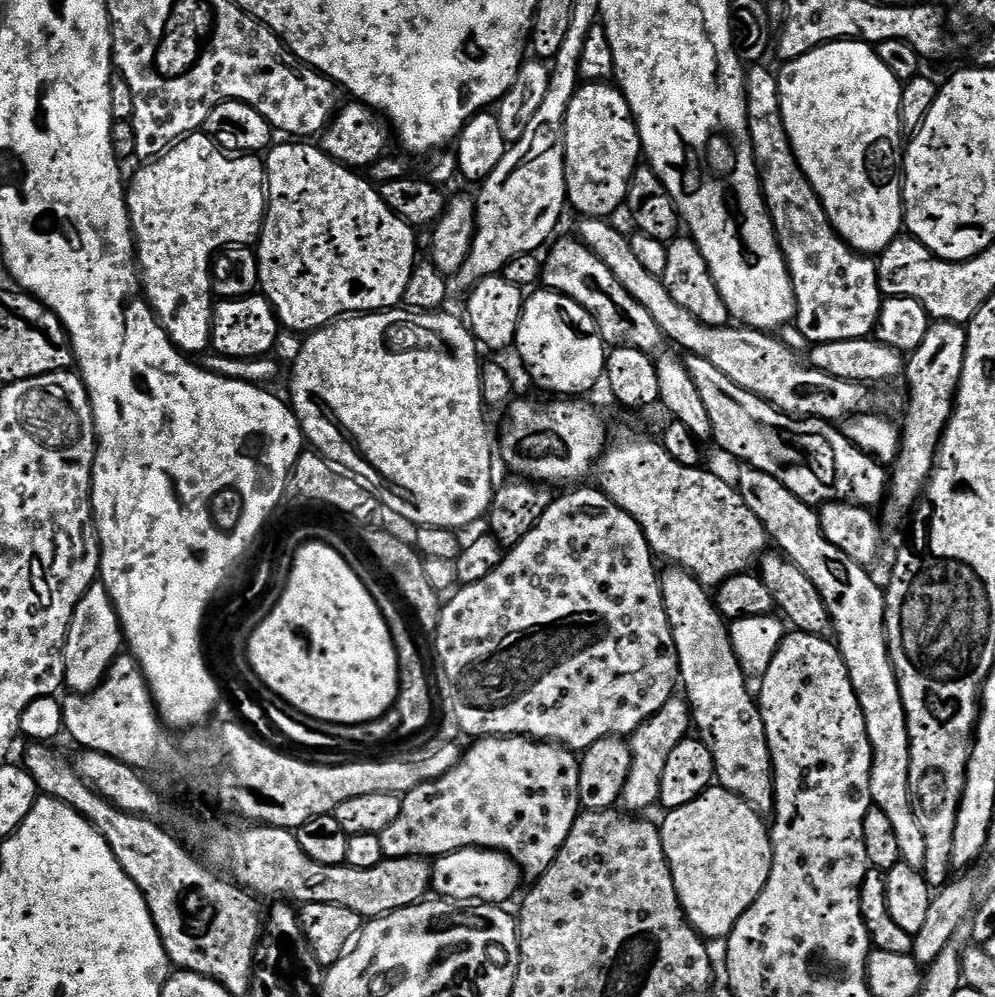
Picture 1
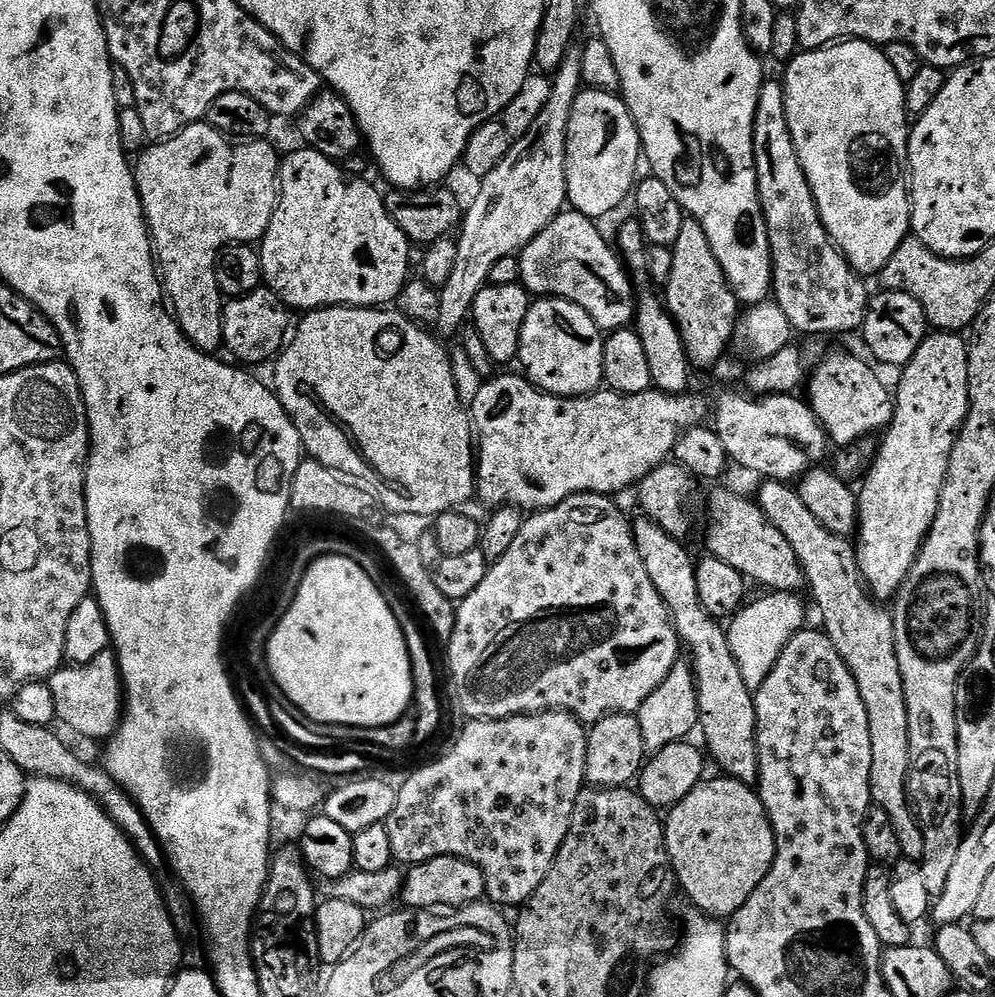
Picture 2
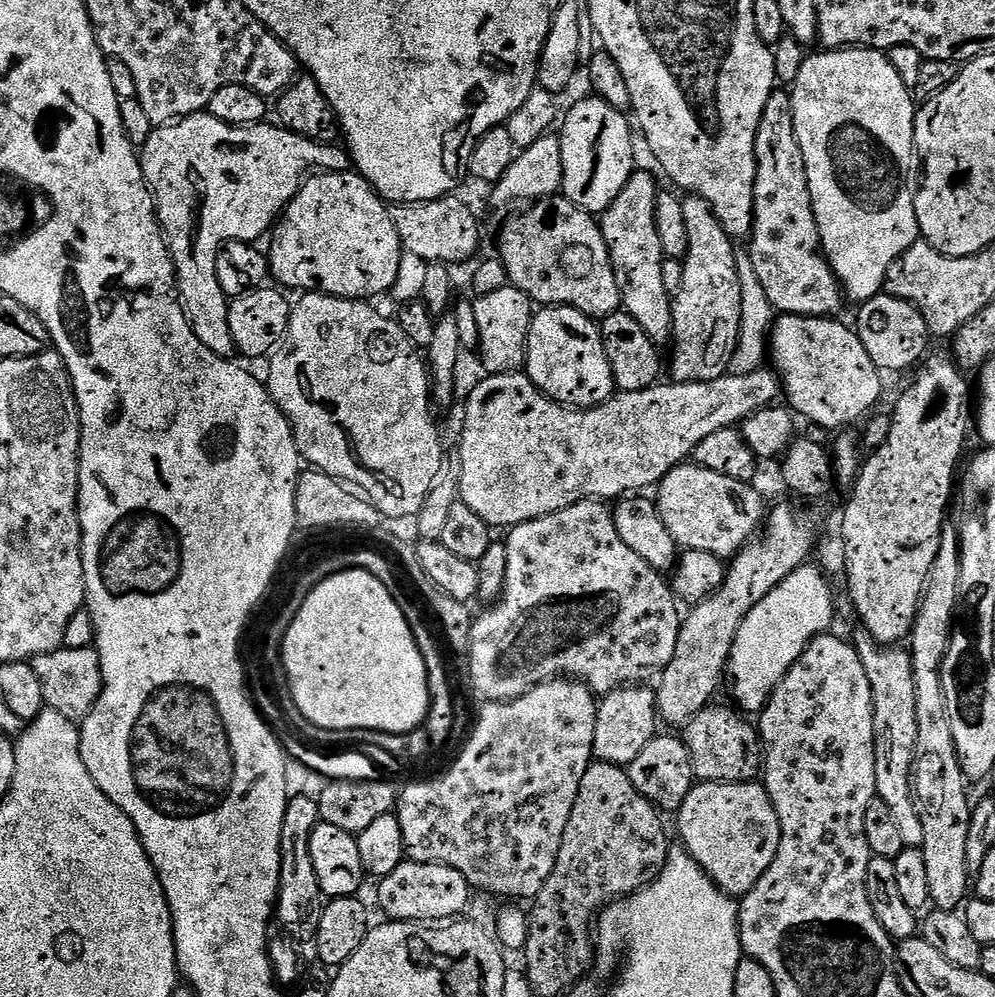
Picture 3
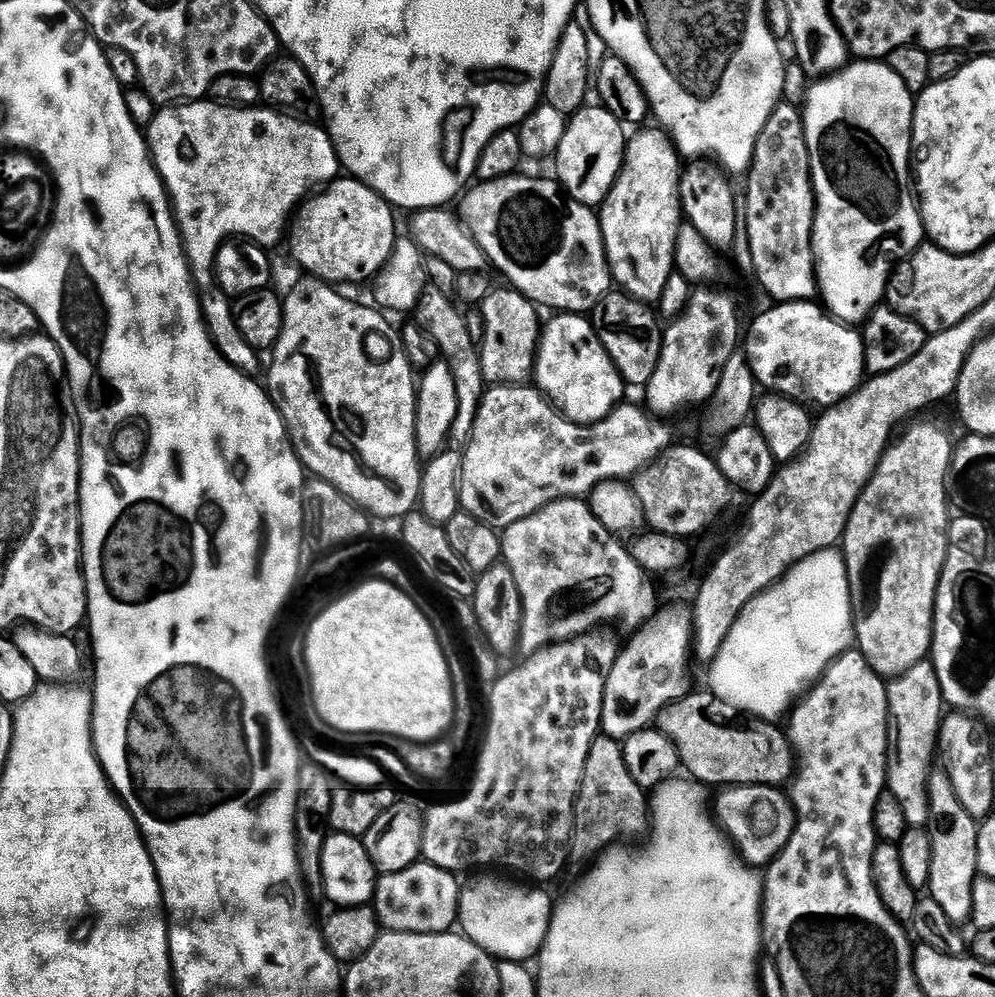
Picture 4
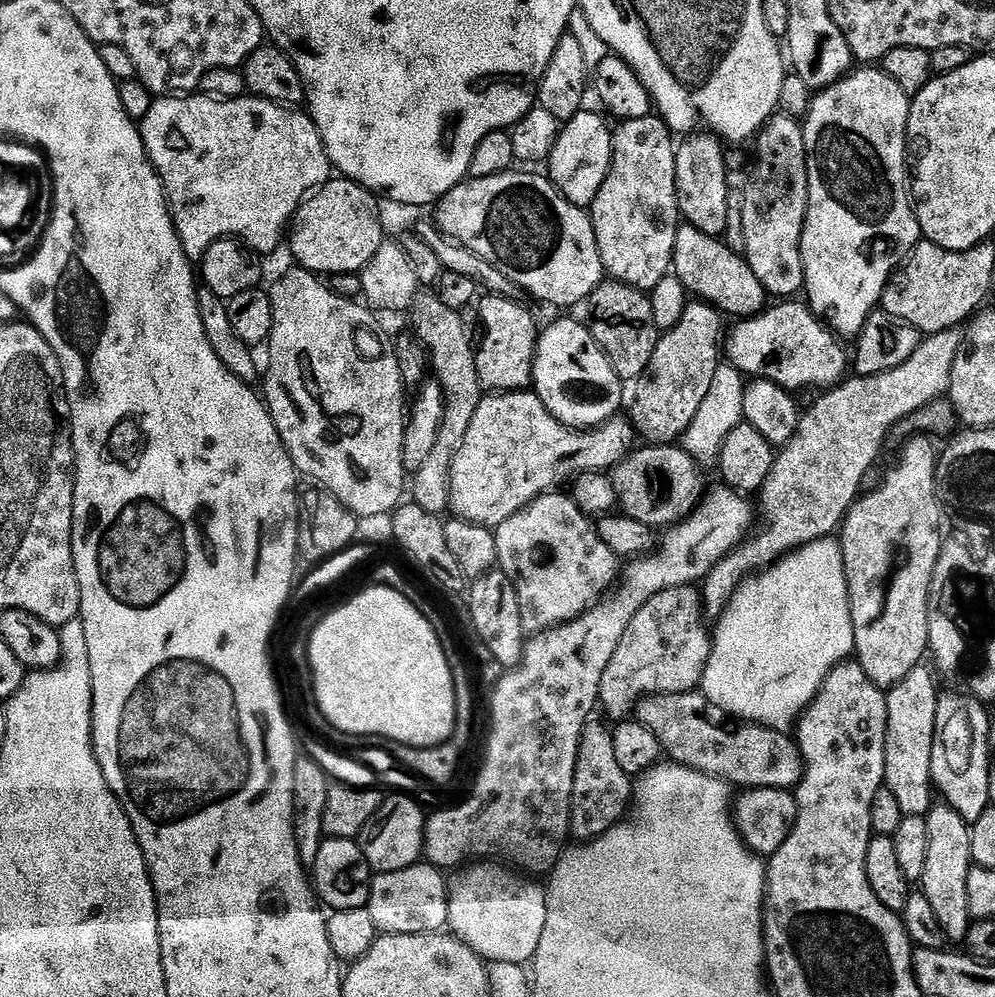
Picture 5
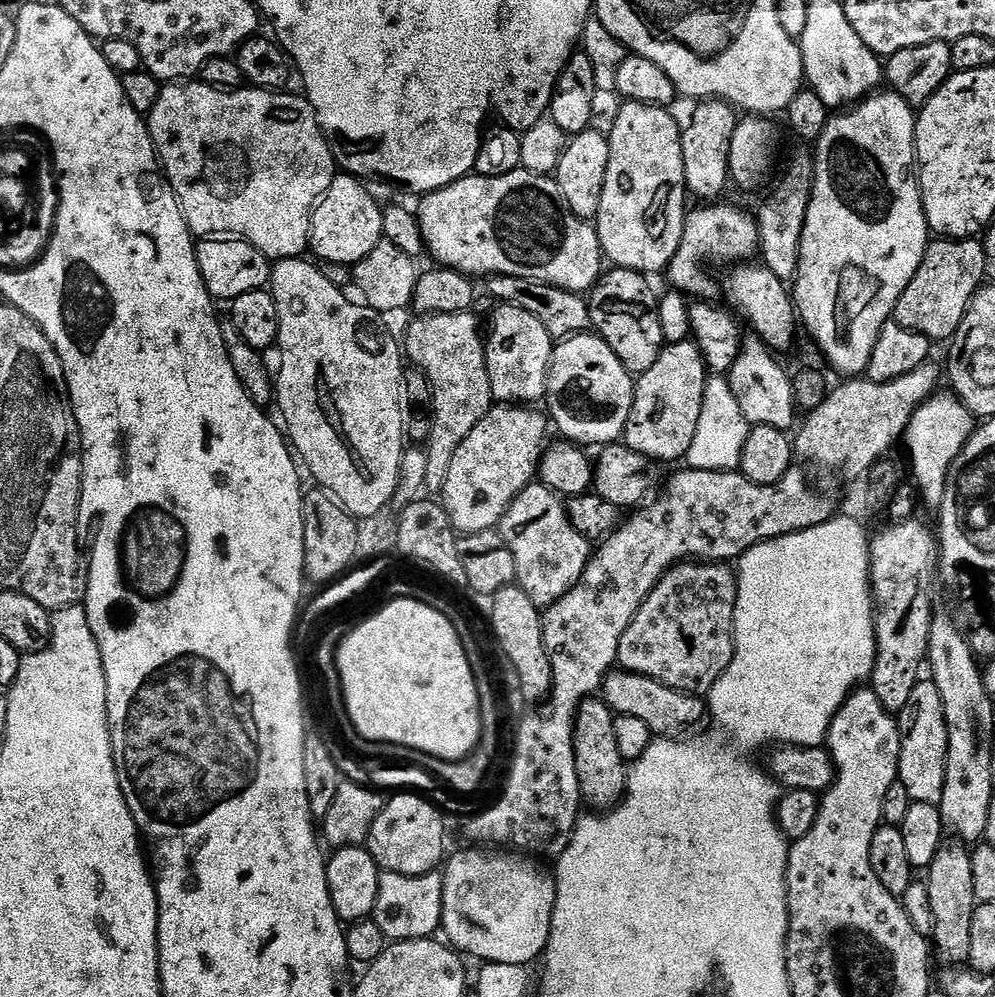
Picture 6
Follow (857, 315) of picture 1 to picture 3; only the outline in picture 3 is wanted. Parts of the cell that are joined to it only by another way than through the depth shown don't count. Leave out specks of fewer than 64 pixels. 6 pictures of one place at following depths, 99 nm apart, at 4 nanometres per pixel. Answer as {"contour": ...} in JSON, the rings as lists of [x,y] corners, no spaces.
{"contour":[[[773,90],[770,94],[770,98],[766,102],[766,110],[762,110],[762,118],[758,122],[758,134],[756,135],[756,181],[754,182],[754,214],[752,215],[752,234],[750,237],[750,251],[752,253],[752,261],[754,262],[754,274],[758,274],[758,282],[762,282],[762,290],[766,290],[766,298],[770,298],[772,307],[777,313],[785,316],[822,316],[832,318],[837,315],[836,311],[840,308],[842,289],[820,247],[820,235],[818,234],[818,226],[814,218],[814,210],[812,209],[812,199],[810,198],[808,179],[806,178],[806,166],[802,158],[802,150],[798,146],[798,138],[794,134],[792,97],[787,91],[780,91],[784,90]]]}

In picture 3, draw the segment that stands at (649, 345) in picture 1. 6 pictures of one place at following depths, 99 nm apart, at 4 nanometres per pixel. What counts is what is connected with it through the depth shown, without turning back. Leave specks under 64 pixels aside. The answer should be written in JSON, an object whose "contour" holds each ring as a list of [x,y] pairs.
{"contour":[[[563,194],[549,196],[547,200],[537,200],[520,211],[524,210],[525,212],[510,217],[500,232],[498,259],[506,266],[511,287],[525,292],[537,305],[576,308],[597,322],[621,311],[622,297],[614,278],[604,231],[600,229],[597,217],[574,206],[574,202],[567,200]]]}

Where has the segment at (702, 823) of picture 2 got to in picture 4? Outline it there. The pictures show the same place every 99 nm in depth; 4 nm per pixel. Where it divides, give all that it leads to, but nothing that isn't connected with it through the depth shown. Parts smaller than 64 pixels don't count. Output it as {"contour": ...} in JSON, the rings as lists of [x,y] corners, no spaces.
{"contour":[[[767,784],[732,786],[716,800],[716,816],[724,823],[726,831],[732,835],[738,851],[744,855],[743,863],[748,866],[767,866],[786,846],[795,824],[795,813],[789,799],[780,793],[781,789]]]}

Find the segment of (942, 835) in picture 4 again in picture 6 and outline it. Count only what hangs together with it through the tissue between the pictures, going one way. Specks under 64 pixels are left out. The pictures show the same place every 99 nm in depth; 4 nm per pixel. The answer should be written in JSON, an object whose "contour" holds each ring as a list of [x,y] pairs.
{"contour":[[[945,842],[940,845],[934,862],[926,870],[930,890],[930,910],[934,910],[934,930],[930,937],[934,956],[944,966],[964,966],[970,958],[970,918],[974,918],[977,898],[974,894],[972,852],[963,843]]]}

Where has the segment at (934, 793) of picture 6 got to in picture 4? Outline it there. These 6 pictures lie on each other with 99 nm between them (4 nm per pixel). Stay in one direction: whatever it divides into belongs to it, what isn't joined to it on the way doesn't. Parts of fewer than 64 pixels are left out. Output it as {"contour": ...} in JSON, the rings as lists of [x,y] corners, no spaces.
{"contour":[[[923,663],[889,679],[886,689],[888,719],[894,733],[894,743],[888,758],[886,788],[900,803],[906,824],[913,828],[924,828],[928,822],[928,764],[938,748],[940,722],[946,712],[944,695],[940,692],[936,669]]]}

